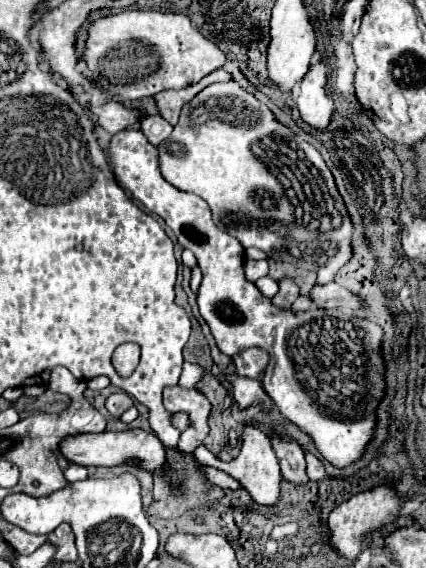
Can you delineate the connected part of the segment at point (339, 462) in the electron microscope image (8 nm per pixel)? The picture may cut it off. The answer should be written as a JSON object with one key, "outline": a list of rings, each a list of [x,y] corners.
{"outline":[[[123,130],[113,136],[109,148],[109,160],[113,164],[113,172],[119,184],[131,192],[147,210],[161,216],[165,224],[175,232],[177,242],[183,248],[189,248],[203,270],[203,282],[199,288],[197,304],[203,320],[207,322],[219,350],[233,358],[235,354],[247,348],[261,348],[269,352],[269,364],[261,374],[261,384],[269,398],[275,402],[277,410],[283,414],[285,420],[293,422],[301,432],[305,432],[313,442],[315,448],[321,452],[321,458],[331,462],[335,468],[347,468],[353,462],[361,460],[367,452],[367,446],[375,438],[377,426],[377,406],[385,396],[385,360],[381,352],[383,344],[383,328],[375,322],[335,314],[331,310],[317,310],[317,312],[297,312],[293,314],[291,308],[277,308],[269,298],[265,298],[253,282],[247,282],[243,276],[243,248],[241,244],[229,236],[227,232],[219,230],[213,224],[209,204],[197,194],[187,194],[175,186],[171,186],[161,170],[159,170],[159,152],[157,148],[145,138],[141,130]]]}

